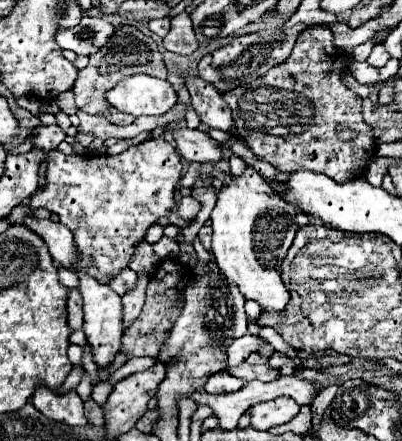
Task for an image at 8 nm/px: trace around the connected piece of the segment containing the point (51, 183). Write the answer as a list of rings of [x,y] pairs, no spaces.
[[[150,139],[130,145],[118,155],[64,155],[60,151],[52,151],[48,161],[48,185],[40,193],[32,195],[30,207],[46,207],[52,213],[58,213],[60,223],[64,223],[74,235],[78,253],[76,269],[88,273],[88,277],[102,285],[110,285],[110,281],[128,267],[134,247],[146,237],[146,231],[174,209],[174,191],[180,177],[182,157],[166,139]]]

